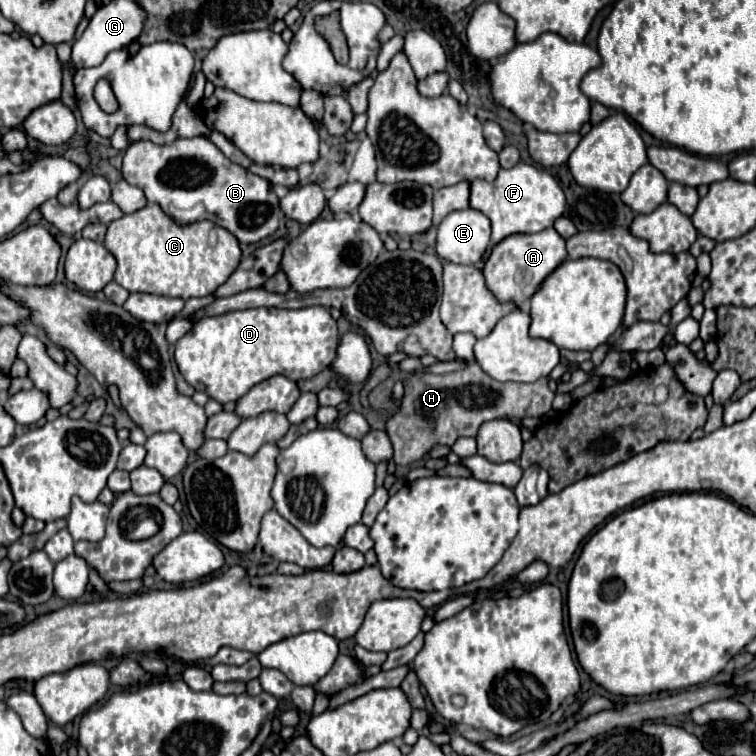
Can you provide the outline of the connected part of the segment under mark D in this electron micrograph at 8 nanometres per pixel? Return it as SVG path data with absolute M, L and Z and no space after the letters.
M256 307L256 309L242 309L230 311L224 315L202 317L192 331L188 331L176 343L174 359L182 373L182 377L196 389L206 391L212 399L220 403L236 401L244 397L256 383L272 377L272 375L286 375L292 381L310 379L332 365L336 357L336 343L338 343L338 327L326 307L304 307L304 309L276 309L276 307Z

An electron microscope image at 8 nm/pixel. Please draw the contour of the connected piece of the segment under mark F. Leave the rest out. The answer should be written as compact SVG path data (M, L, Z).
M520 161L512 169L500 169L498 177L492 183L484 179L474 179L470 189L470 207L488 215L491 222L491 240L483 255L486 260L494 243L502 241L504 237L512 233L538 233L552 227L566 209L566 195L546 169Z

